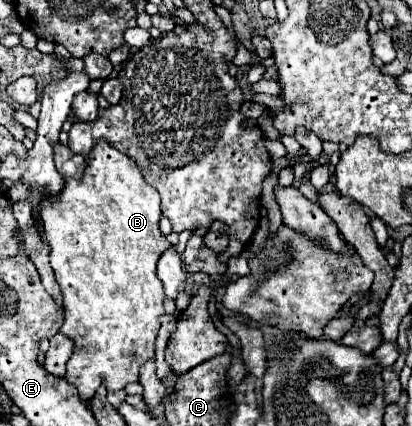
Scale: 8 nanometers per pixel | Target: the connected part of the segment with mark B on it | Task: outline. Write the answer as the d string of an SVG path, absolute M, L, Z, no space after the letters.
M97 140L89 164L81 180L65 180L63 192L55 200L41 202L43 236L51 246L49 264L63 292L65 320L61 334L73 338L73 354L67 362L65 380L73 384L85 404L91 402L95 390L103 384L107 392L123 390L131 382L139 382L141 366L155 356L155 338L163 312L163 286L155 266L161 254L171 246L159 230L159 194L149 186L135 162L109 146L107 140Z

